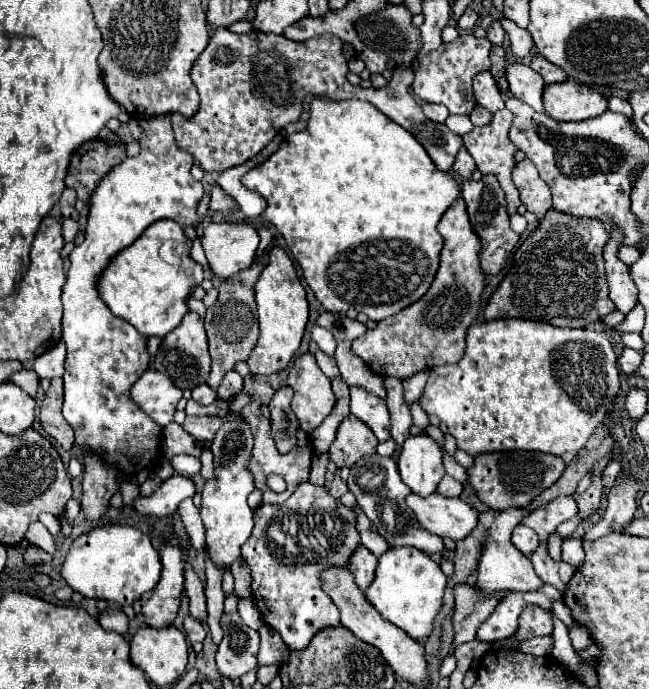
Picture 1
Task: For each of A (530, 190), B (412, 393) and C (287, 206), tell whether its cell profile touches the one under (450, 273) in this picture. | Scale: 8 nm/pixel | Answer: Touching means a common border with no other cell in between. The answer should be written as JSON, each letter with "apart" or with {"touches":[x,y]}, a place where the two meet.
{"A":"apart","B":{"touches":[415,374]},"C":{"touches":[435,272]}}

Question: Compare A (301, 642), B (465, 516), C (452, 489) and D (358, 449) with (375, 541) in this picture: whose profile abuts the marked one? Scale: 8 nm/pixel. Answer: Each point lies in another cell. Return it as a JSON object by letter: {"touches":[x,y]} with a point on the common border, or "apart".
{"A":{"touches":[356,525]},"B":"apart","C":"apart","D":"apart"}

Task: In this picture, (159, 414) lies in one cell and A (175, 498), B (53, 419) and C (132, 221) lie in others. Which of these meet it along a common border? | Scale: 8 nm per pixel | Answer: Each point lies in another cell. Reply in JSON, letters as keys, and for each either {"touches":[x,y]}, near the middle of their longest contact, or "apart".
{"A":"apart","B":"apart","C":{"touches":[137,404]}}

